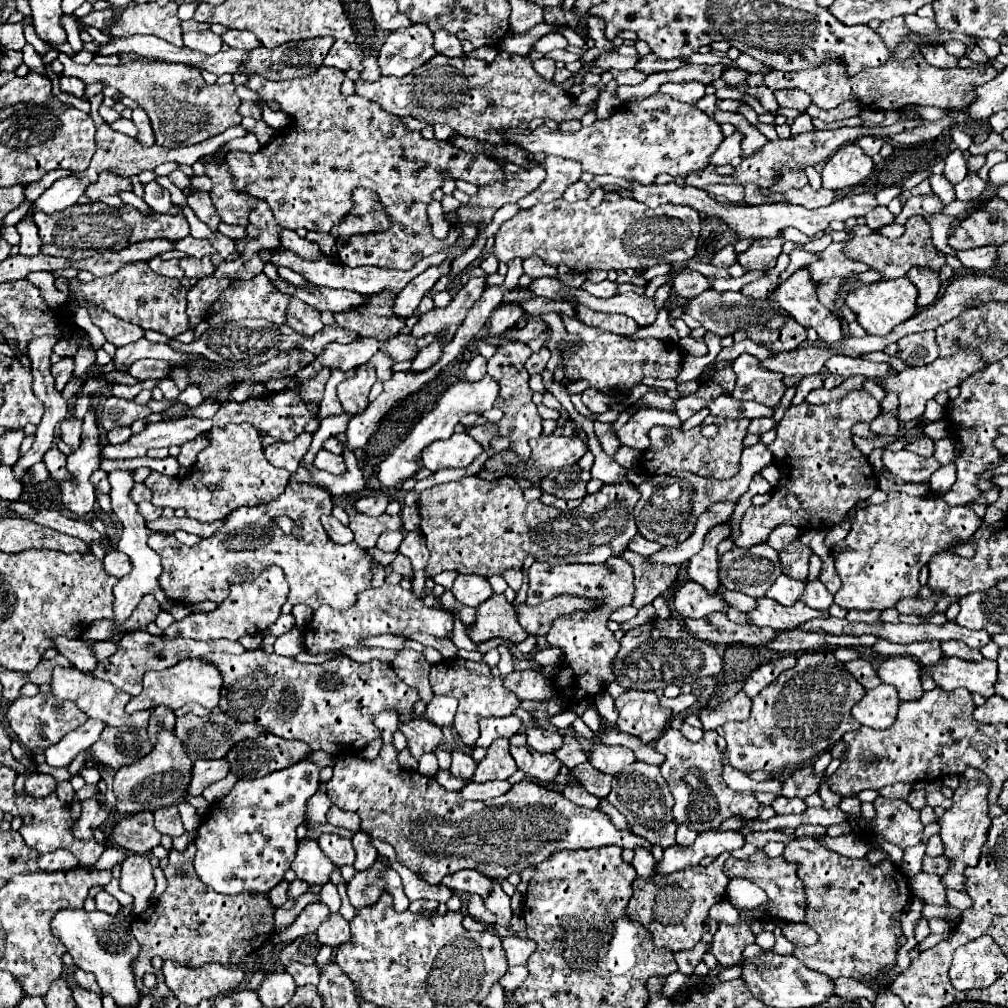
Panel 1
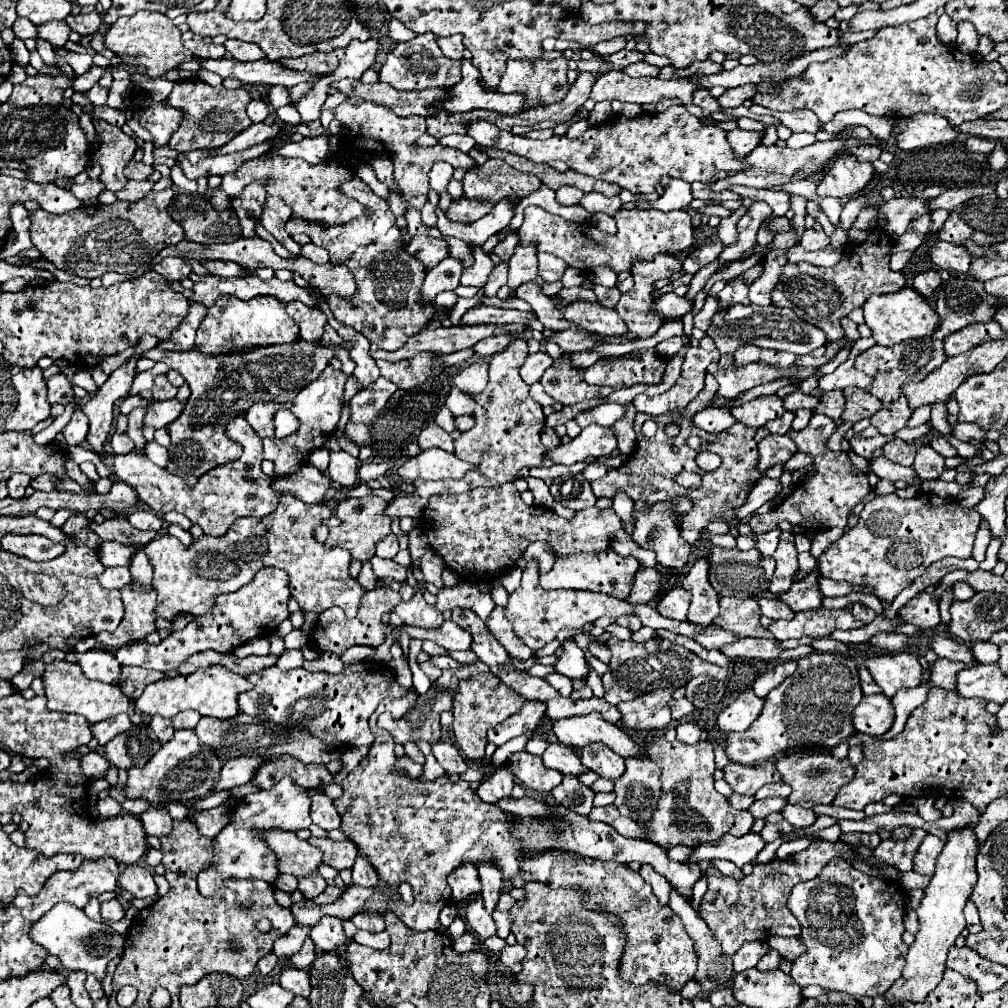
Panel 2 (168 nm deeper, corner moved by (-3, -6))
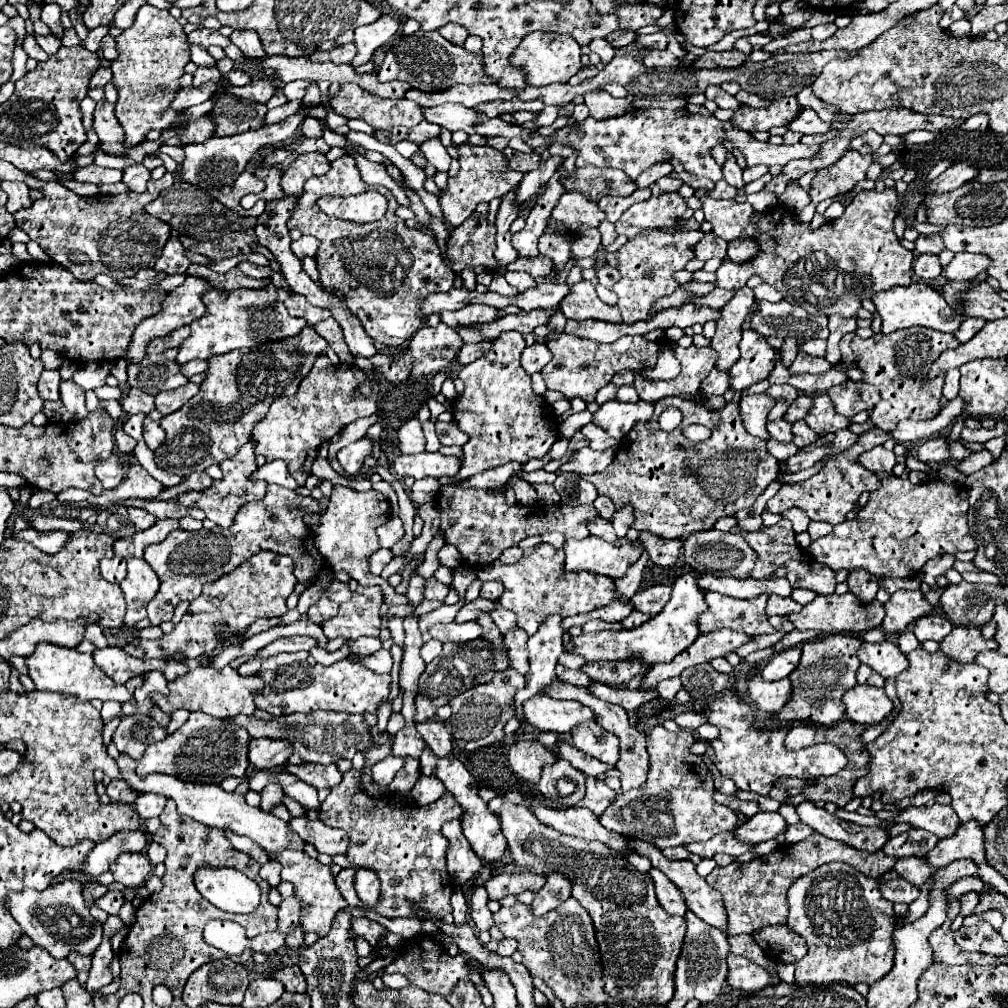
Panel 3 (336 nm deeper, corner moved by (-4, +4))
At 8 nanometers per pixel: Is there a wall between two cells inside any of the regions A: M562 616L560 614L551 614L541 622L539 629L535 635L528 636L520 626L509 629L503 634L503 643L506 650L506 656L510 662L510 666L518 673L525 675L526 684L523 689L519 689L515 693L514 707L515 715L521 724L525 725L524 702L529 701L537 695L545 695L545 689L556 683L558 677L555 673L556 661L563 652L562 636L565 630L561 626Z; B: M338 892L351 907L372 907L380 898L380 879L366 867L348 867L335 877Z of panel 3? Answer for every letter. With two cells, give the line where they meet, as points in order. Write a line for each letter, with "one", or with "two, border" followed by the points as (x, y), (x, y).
A: two, border (529, 636), (526, 642), (528, 669), (525, 674)
B: two, border (355, 867), (354, 890), (363, 905)

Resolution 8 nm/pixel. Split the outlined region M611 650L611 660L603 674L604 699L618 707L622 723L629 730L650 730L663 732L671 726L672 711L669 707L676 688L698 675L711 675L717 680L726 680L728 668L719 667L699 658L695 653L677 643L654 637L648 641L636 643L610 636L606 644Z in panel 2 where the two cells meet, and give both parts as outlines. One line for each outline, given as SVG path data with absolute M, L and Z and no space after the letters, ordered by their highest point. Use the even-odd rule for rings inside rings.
M610 636L606 644L611 650L611 660L603 674L604 699L616 706L618 703L632 701L638 695L651 693L654 689L684 687L684 684L698 675L711 675L717 680L726 680L728 668L719 667L699 658L695 653L677 643L654 637L648 641L636 643Z
M667 687L663 689L654 689L651 693L645 693L645 695L638 695L632 701L621 702L616 705L618 710L622 715L622 723L625 728L629 730L650 730L658 732L663 732L666 728L671 726L672 711L669 707L670 702L672 702L673 692L676 690L675 687Z

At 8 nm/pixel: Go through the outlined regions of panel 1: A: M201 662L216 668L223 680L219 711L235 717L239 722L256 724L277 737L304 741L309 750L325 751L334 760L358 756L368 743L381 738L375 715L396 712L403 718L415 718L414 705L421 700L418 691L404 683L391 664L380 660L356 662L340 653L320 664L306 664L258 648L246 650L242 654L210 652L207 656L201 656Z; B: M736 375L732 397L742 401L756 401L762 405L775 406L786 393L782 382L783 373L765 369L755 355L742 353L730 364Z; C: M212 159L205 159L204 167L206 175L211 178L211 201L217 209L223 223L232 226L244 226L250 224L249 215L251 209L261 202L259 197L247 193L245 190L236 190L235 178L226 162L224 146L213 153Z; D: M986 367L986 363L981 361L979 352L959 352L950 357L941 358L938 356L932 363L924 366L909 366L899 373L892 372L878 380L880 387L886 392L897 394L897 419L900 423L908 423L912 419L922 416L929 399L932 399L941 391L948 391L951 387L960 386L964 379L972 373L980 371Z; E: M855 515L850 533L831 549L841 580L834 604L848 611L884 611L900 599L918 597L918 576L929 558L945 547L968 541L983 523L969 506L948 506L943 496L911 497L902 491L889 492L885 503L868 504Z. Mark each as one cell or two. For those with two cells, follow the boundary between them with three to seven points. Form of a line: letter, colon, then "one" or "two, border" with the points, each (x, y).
A: one
B: one
C: one
D: one
E: one

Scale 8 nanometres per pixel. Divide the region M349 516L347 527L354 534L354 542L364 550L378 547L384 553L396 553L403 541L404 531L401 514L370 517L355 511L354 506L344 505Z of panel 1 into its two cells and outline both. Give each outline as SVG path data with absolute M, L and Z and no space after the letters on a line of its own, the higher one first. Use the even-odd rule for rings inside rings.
M344 505L349 516L347 527L354 534L354 542L364 550L372 549L384 531L399 531L403 528L401 514L386 515L382 513L378 517L370 517L355 511L354 506Z
M384 531L378 541L376 546L380 551L384 553L396 553L400 547L400 544L403 541L404 531Z

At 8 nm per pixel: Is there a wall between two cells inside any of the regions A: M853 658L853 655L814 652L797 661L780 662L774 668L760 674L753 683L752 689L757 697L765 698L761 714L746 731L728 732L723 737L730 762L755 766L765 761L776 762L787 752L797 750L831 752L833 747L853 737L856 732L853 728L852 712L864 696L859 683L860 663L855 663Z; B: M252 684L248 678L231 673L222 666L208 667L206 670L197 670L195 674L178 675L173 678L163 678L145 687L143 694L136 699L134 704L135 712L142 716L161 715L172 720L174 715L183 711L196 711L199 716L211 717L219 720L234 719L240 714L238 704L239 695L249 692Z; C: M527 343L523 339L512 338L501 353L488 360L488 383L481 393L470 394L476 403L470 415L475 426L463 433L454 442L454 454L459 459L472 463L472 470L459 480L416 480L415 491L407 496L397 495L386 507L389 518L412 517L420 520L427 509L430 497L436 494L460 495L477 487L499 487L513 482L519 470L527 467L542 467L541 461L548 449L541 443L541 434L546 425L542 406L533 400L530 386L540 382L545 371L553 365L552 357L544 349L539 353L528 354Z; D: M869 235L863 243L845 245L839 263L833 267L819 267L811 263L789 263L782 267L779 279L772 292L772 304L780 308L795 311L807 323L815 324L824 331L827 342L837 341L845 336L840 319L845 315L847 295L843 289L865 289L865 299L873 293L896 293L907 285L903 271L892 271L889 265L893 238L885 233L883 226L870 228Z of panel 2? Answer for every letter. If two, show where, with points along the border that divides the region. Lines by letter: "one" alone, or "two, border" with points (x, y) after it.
A: two, border (796, 661), (797, 665), (794, 672), (787, 676), (765, 698)
B: one
C: two, border (528, 354), (523, 359), (522, 365), (519, 368), (519, 374), (530, 385)
D: one

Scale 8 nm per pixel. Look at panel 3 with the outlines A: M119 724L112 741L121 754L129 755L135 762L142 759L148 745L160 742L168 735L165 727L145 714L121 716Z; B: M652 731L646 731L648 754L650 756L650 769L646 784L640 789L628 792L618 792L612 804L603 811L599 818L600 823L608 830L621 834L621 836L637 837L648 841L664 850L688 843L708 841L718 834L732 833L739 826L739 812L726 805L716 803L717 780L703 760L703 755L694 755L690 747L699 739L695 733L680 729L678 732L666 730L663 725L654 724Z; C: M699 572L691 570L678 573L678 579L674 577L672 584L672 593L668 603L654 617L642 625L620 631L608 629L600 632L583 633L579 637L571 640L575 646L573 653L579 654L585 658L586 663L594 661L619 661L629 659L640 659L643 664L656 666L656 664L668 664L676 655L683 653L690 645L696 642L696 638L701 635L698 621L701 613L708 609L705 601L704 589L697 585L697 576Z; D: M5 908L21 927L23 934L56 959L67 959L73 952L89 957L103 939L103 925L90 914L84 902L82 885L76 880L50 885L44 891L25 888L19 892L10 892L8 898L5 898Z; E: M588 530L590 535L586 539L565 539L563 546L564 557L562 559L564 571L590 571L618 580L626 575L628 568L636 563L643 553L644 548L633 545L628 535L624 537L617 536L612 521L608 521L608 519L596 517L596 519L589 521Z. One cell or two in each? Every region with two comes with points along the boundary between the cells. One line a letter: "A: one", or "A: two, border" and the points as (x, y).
A: one
B: one
C: one
D: one
E: two, border (590, 534), (619, 545), (629, 542)

